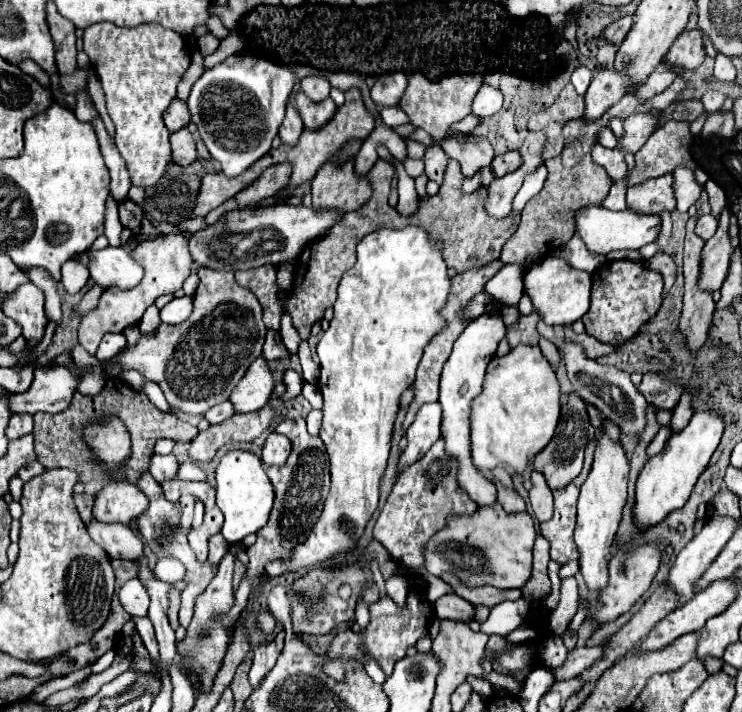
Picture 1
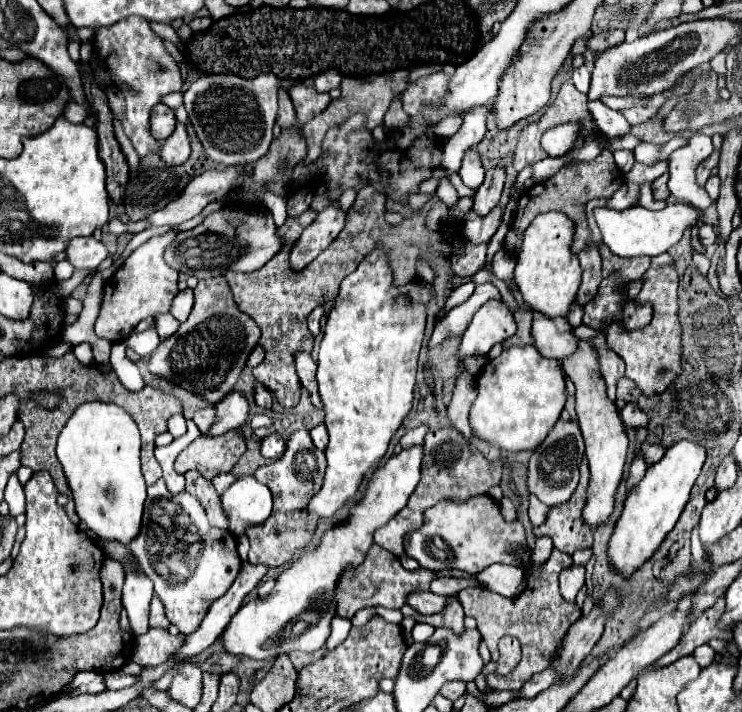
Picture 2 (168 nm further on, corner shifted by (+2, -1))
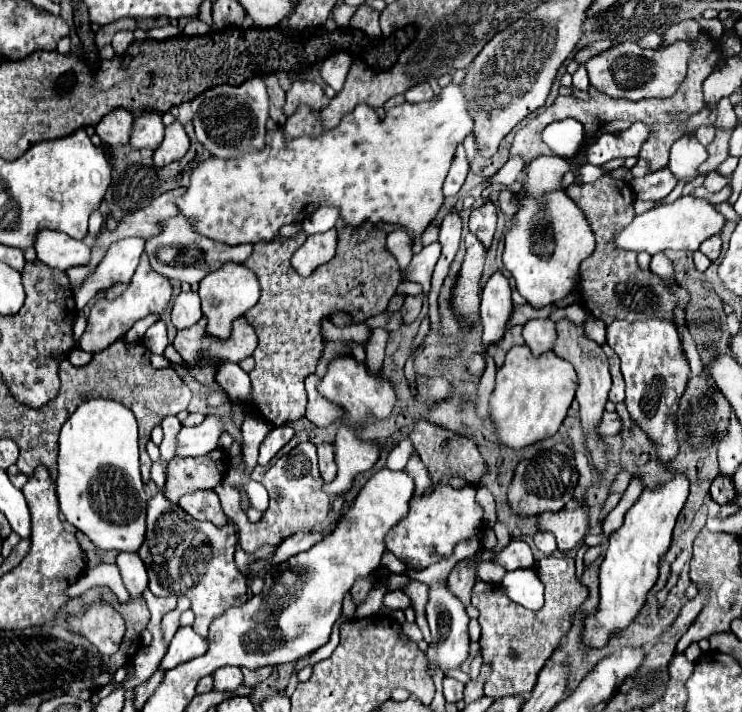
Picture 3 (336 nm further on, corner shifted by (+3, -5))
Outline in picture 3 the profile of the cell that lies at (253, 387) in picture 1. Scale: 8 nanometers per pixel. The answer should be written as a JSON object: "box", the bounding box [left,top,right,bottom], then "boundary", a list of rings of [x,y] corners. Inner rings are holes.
{"box":[175,416,223,456],"boundary":[[[209,416],[195,428],[181,428],[177,434],[177,448],[175,456],[203,456],[217,448],[217,440],[223,424]]]}

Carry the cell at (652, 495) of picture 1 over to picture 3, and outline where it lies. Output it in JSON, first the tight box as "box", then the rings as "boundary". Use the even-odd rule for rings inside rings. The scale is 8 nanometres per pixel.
{"box":[581,476,689,648],"boundary":[[[675,476],[657,490],[645,490],[625,512],[623,526],[609,534],[605,560],[599,568],[599,604],[583,620],[581,642],[585,648],[605,648],[613,636],[623,632],[643,610],[649,590],[659,576],[659,560],[667,554],[675,520],[687,500],[689,480]]]}

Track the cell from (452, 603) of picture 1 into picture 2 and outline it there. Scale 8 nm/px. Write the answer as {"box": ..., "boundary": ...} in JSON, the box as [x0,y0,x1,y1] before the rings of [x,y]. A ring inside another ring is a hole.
{"box":[408,592,448,614],"boundary":[[[414,592],[410,594],[408,604],[420,614],[438,614],[446,608],[446,598],[448,596],[438,596],[432,592]]]}

